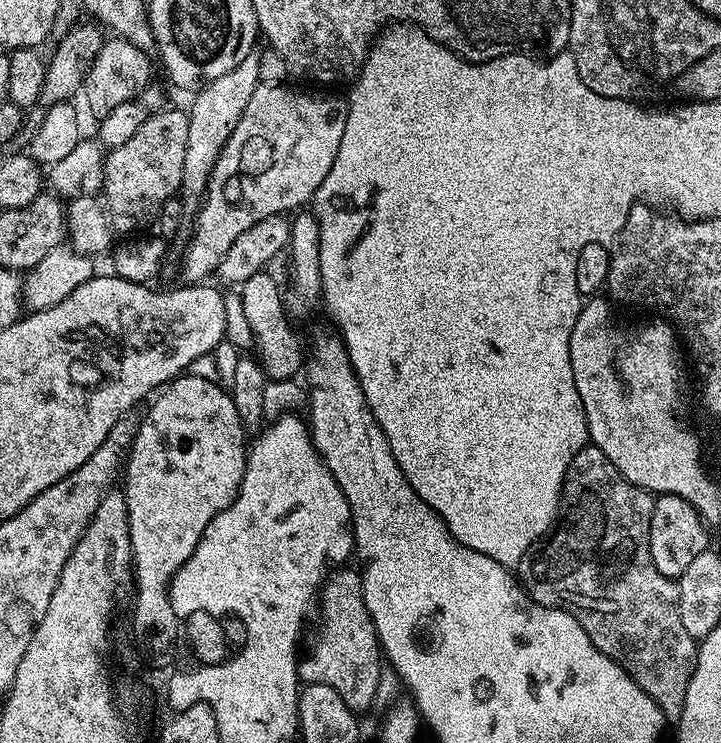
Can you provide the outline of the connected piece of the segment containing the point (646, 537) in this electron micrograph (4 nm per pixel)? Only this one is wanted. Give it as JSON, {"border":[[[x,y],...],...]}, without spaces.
{"border":[[[586,446],[582,450],[578,450],[578,454],[574,454],[568,472],[564,476],[564,487],[560,490],[560,505],[556,508],[555,521],[543,536],[539,536],[529,546],[524,557],[520,559],[518,579],[524,591],[532,597],[535,604],[541,604],[547,608],[566,608],[582,626],[582,630],[586,630],[590,642],[594,642],[594,646],[598,646],[598,650],[602,654],[606,654],[614,662],[618,662],[618,666],[622,666],[622,670],[626,670],[626,674],[630,674],[630,678],[634,678],[638,687],[646,694],[650,694],[650,698],[654,698],[654,702],[662,710],[665,721],[675,722],[680,719],[682,706],[686,706],[686,686],[690,686],[690,678],[694,674],[698,641],[690,634],[686,634],[686,626],[682,626],[682,617],[678,615],[677,581],[671,576],[662,574],[650,558],[650,514],[652,513],[653,499],[653,493],[645,492],[637,484],[631,484],[614,467],[610,458],[606,458],[606,454],[602,454],[602,450],[598,450],[595,446]]]}

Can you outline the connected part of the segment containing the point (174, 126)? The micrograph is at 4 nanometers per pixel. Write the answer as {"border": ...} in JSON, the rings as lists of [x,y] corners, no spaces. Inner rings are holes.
{"border":[[[165,107],[163,112],[154,114],[142,122],[142,126],[123,145],[111,149],[104,162],[104,187],[107,192],[124,192],[124,216],[128,220],[137,220],[144,224],[147,220],[155,221],[160,215],[162,206],[172,196],[177,195],[186,166],[186,138],[190,138],[188,113],[182,107]]]}

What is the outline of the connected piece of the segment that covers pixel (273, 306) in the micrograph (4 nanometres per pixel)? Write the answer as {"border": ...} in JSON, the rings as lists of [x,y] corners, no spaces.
{"border":[[[265,270],[254,274],[240,286],[239,295],[242,300],[248,325],[252,328],[254,350],[261,363],[265,375],[271,380],[291,380],[303,369],[306,354],[302,344],[292,328],[290,318],[284,308],[283,289],[277,280]]]}

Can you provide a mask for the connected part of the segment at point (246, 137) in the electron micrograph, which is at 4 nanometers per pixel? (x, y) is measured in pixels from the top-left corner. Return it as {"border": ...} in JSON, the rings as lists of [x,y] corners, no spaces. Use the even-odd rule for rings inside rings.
{"border":[[[262,84],[256,87],[246,110],[242,110],[242,118],[238,118],[238,126],[230,134],[226,146],[222,146],[222,154],[218,154],[218,162],[214,162],[214,170],[208,179],[208,188],[204,192],[204,198],[194,217],[196,225],[192,228],[192,237],[188,240],[188,249],[184,252],[184,284],[198,284],[209,279],[208,275],[215,273],[220,267],[222,258],[226,258],[226,250],[234,243],[234,238],[246,234],[250,226],[262,222],[262,218],[279,216],[281,214],[292,214],[303,209],[305,205],[315,196],[318,186],[322,186],[322,178],[330,174],[330,166],[334,166],[334,158],[338,158],[338,146],[342,146],[342,134],[346,131],[346,118],[348,117],[348,101],[336,96],[323,96],[320,92],[299,92],[296,88],[288,88],[284,84]]]}

